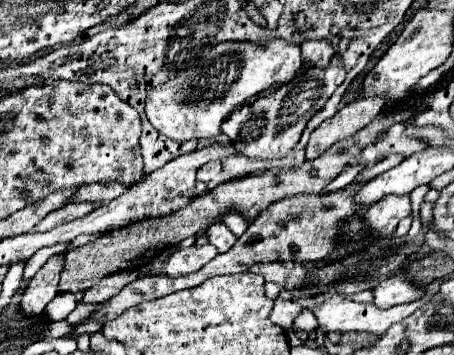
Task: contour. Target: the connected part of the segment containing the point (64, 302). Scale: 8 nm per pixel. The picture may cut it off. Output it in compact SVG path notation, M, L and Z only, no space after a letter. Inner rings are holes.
M58 294L48 306L46 314L50 320L64 320L72 310L76 308L76 296L74 294Z

